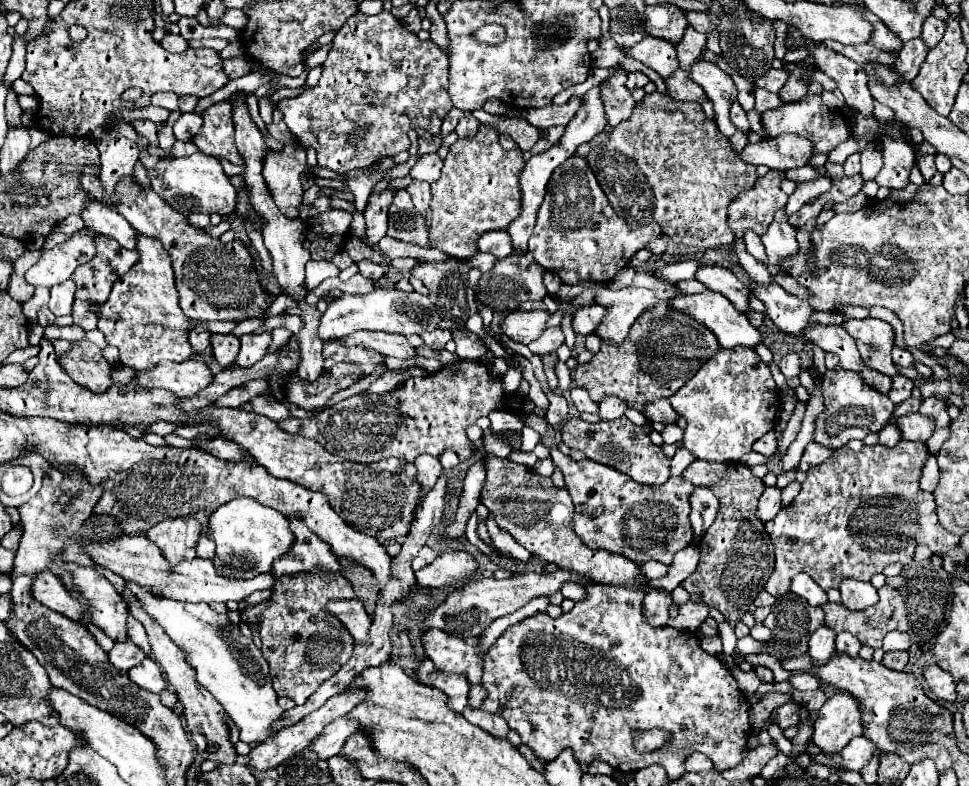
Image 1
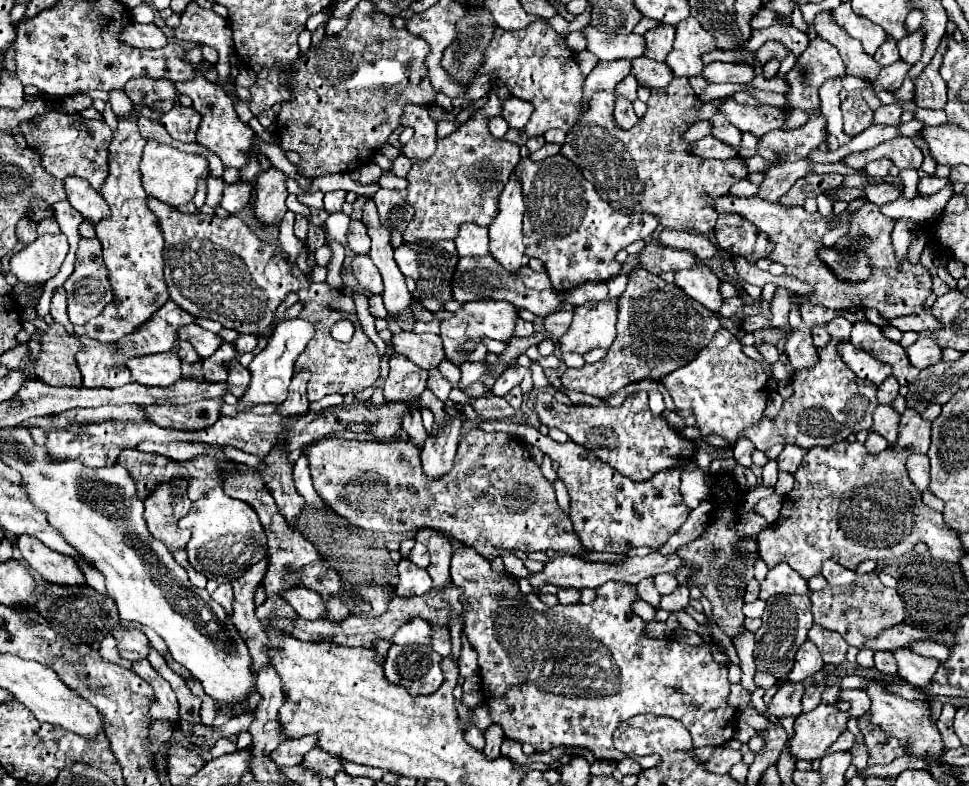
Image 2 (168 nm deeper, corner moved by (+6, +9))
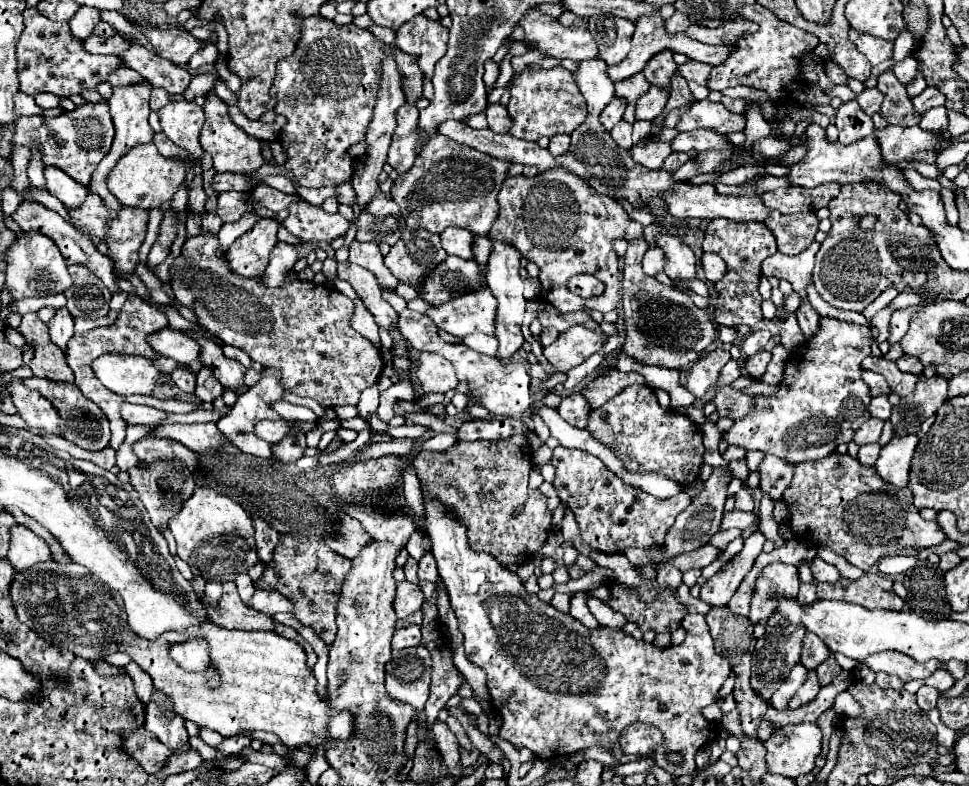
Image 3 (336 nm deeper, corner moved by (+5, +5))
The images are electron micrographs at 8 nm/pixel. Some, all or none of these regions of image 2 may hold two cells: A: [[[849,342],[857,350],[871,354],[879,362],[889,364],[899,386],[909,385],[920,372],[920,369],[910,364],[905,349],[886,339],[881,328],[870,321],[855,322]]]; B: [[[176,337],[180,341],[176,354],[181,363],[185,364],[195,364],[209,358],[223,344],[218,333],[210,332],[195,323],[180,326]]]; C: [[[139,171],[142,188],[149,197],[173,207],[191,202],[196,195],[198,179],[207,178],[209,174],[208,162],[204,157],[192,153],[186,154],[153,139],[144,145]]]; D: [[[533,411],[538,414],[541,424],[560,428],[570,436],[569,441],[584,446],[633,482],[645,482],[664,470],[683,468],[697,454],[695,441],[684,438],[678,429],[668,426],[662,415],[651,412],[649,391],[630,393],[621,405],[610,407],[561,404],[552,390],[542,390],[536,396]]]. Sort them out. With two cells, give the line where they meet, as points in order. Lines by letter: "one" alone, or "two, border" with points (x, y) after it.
A: one
B: two, border (180, 341), (186, 341), (200, 359)
C: one
D: one

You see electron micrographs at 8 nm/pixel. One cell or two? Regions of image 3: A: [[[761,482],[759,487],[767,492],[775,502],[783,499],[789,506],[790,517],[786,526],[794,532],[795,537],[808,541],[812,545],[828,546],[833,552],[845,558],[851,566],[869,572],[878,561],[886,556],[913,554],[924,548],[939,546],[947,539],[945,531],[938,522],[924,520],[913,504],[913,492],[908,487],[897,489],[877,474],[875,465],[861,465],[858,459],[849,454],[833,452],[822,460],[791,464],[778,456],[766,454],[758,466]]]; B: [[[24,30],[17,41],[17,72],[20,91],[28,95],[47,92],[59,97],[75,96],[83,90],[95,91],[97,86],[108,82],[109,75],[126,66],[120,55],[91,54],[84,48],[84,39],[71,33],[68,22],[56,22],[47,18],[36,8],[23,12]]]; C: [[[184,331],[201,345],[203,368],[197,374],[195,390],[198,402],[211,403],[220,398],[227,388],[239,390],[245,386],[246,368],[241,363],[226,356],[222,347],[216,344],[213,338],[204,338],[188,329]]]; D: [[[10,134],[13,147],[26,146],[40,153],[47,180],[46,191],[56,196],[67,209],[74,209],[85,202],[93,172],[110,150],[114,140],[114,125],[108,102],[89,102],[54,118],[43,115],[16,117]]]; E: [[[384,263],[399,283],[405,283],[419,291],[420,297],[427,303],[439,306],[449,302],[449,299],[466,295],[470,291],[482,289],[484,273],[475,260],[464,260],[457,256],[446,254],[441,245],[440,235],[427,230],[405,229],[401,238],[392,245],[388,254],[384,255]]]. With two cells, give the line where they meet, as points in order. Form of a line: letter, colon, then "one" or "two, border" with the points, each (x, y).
A: two, border (796, 464), (792, 480), (781, 494), (782, 498)
B: one
C: two, border (203, 365), (209, 368), (213, 376), (225, 389)
D: two, border (44, 167), (56, 166), (87, 187)
E: two, border (448, 255), (426, 277), (420, 291)

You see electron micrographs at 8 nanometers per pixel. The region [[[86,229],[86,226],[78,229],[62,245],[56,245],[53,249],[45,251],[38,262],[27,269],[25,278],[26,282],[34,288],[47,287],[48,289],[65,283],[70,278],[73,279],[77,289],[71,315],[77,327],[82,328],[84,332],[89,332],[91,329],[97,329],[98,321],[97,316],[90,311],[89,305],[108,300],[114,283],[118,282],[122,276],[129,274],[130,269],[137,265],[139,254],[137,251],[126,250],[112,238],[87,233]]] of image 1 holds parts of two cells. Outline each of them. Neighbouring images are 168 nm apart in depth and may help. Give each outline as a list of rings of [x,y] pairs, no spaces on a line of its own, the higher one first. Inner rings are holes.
[[[78,229],[68,241],[45,251],[38,262],[25,273],[26,282],[37,287],[55,287],[72,278],[74,271],[97,255],[96,233]]]
[[[97,236],[97,255],[85,266],[80,266],[72,274],[74,283],[76,283],[76,291],[74,302],[71,309],[71,315],[74,319],[74,324],[82,328],[84,332],[89,332],[91,329],[97,329],[97,316],[90,311],[89,305],[91,303],[103,303],[108,300],[111,289],[114,283],[118,282],[122,276],[129,274],[130,269],[134,268],[139,262],[139,254],[137,251],[126,250],[125,247],[120,246],[112,238],[106,236]]]

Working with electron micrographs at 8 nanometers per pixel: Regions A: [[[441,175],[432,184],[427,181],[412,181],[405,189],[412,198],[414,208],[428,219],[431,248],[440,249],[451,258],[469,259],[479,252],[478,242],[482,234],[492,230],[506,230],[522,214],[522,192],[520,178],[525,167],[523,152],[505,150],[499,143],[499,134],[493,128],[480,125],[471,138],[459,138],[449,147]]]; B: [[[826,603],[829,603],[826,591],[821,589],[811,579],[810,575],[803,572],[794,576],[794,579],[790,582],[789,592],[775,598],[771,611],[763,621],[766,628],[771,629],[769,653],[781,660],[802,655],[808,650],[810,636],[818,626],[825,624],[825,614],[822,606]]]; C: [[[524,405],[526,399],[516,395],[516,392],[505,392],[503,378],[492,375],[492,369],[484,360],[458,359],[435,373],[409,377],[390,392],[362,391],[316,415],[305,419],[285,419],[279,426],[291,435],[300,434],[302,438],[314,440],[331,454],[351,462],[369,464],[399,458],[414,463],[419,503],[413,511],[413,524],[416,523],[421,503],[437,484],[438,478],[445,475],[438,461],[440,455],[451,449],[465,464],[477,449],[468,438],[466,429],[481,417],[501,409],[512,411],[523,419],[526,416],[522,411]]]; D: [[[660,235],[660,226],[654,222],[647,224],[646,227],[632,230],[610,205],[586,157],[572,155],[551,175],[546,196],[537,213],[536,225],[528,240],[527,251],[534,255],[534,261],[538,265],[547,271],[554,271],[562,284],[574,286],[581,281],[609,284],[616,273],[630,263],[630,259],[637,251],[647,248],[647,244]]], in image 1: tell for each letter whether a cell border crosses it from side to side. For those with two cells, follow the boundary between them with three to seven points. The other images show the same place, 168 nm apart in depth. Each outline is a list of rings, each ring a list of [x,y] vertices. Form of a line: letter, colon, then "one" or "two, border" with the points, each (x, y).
A: two, border (431, 184), (430, 201), (428, 218)
B: two, border (789, 592), (794, 592), (812, 606), (821, 606)
C: two, border (437, 458), (430, 454), (422, 453), (414, 462)
D: one

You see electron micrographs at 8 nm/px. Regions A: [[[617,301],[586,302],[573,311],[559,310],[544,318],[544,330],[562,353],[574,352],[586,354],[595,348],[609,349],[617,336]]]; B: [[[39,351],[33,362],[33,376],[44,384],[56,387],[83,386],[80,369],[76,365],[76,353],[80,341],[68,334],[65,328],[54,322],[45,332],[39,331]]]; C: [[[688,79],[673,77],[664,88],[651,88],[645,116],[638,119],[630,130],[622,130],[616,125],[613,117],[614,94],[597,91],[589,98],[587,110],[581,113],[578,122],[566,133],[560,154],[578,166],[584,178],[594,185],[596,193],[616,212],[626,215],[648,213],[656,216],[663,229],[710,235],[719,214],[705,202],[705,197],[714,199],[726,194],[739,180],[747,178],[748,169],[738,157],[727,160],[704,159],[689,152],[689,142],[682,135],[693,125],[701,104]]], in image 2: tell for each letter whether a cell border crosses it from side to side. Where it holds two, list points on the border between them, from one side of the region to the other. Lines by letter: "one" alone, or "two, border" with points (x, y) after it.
A: two, border (573, 311), (571, 322), (567, 329), (556, 340)
B: one
C: one

